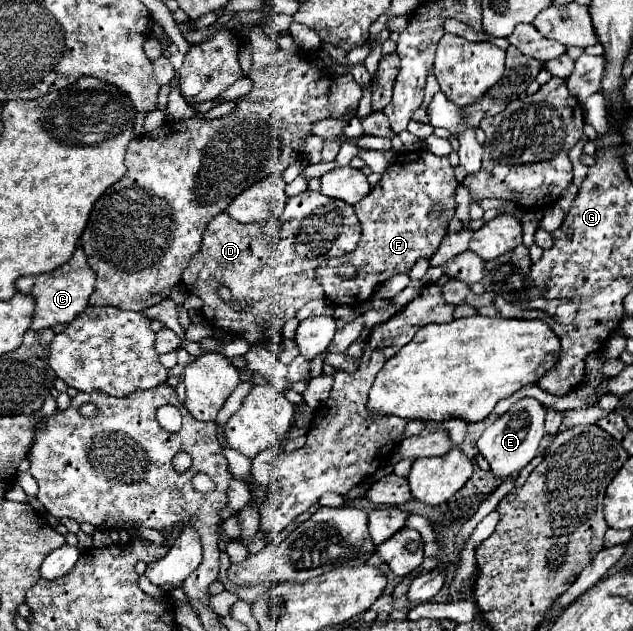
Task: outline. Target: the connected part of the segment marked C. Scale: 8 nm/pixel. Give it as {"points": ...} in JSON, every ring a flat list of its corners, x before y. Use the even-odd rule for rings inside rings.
{"points":[[78,246,70,262,64,266,40,274,40,276,22,276,16,280,16,288,22,294,32,294,36,300,36,310,32,318,32,330,42,330,42,328,54,328,58,324,70,324,78,314,84,312,84,306,90,300,90,294,94,292,96,284,96,274,86,262,84,250]]}

